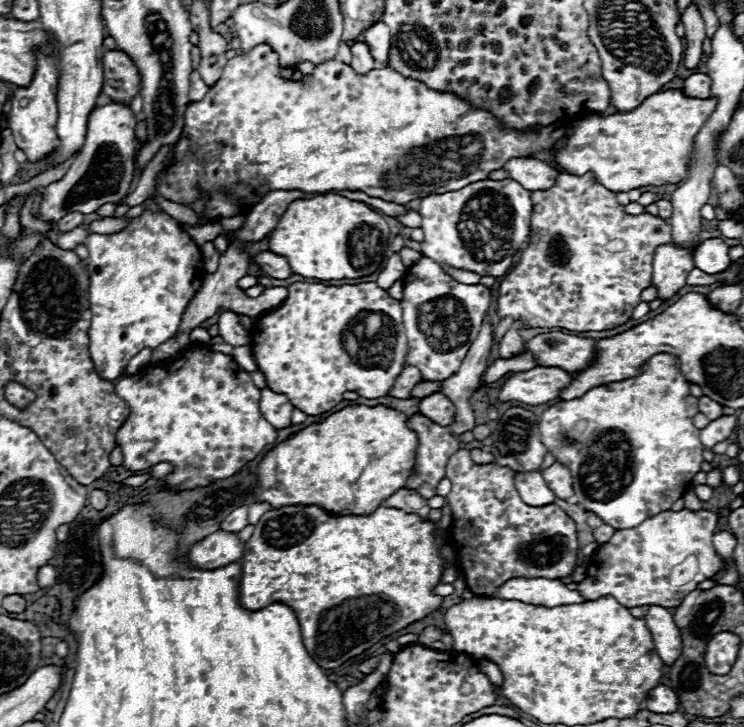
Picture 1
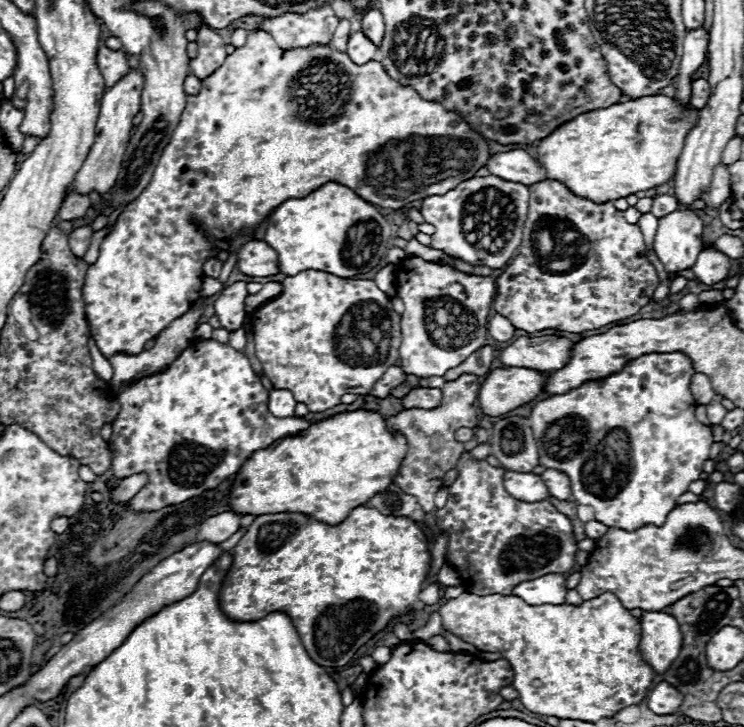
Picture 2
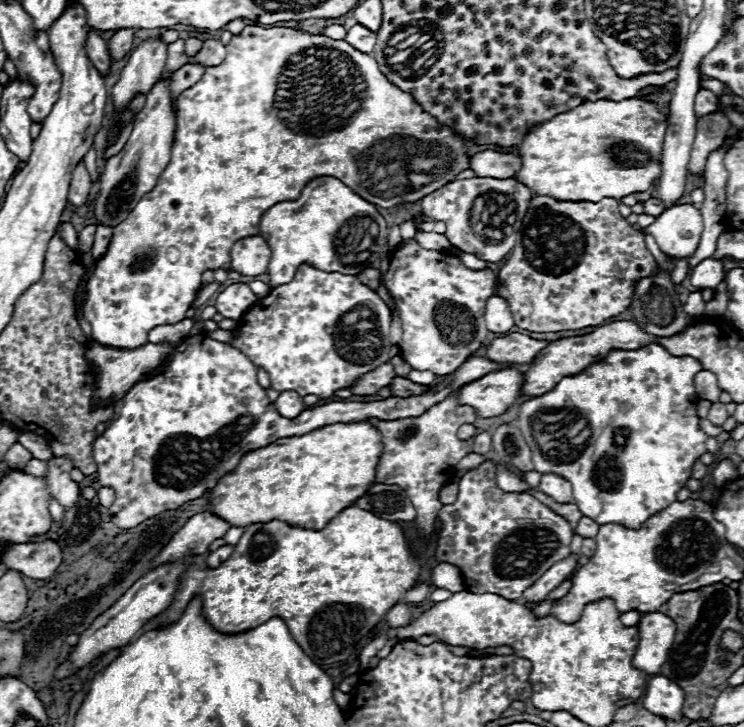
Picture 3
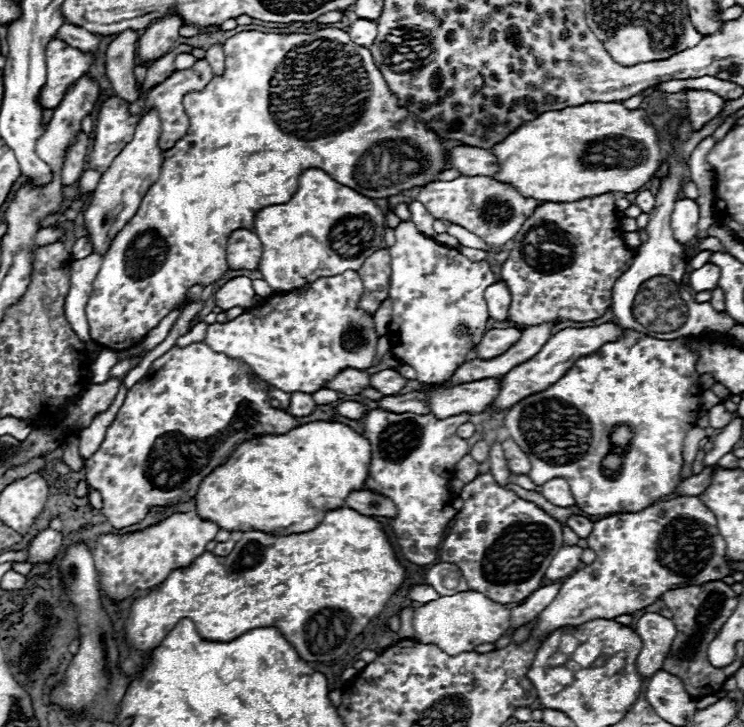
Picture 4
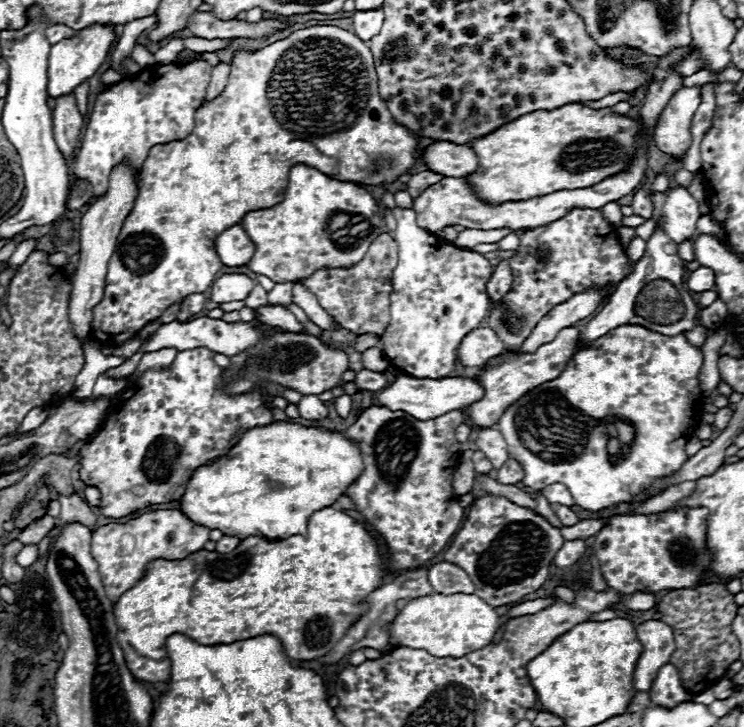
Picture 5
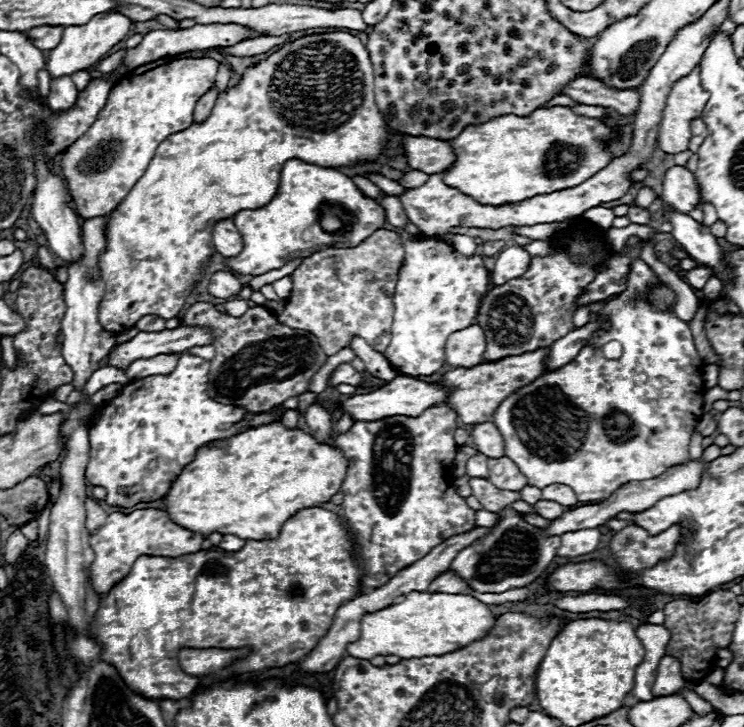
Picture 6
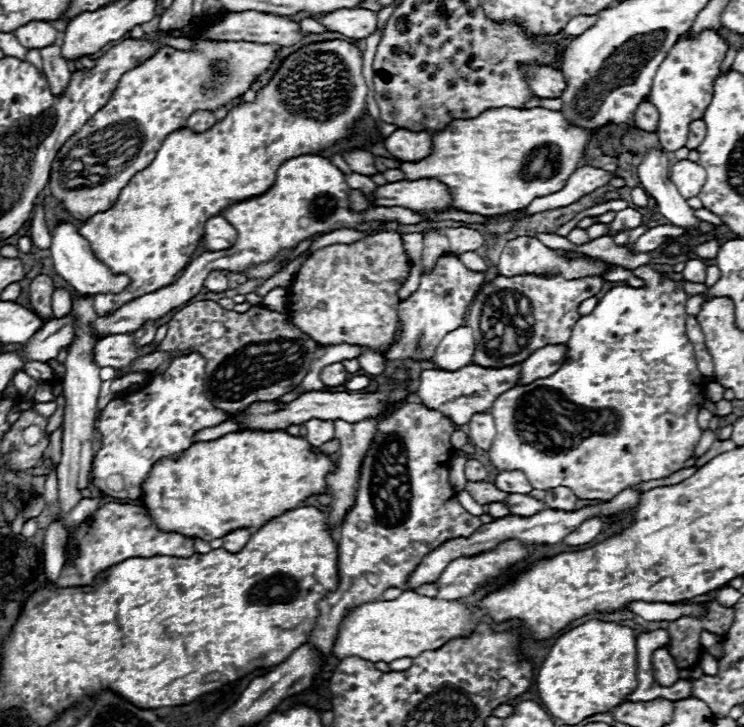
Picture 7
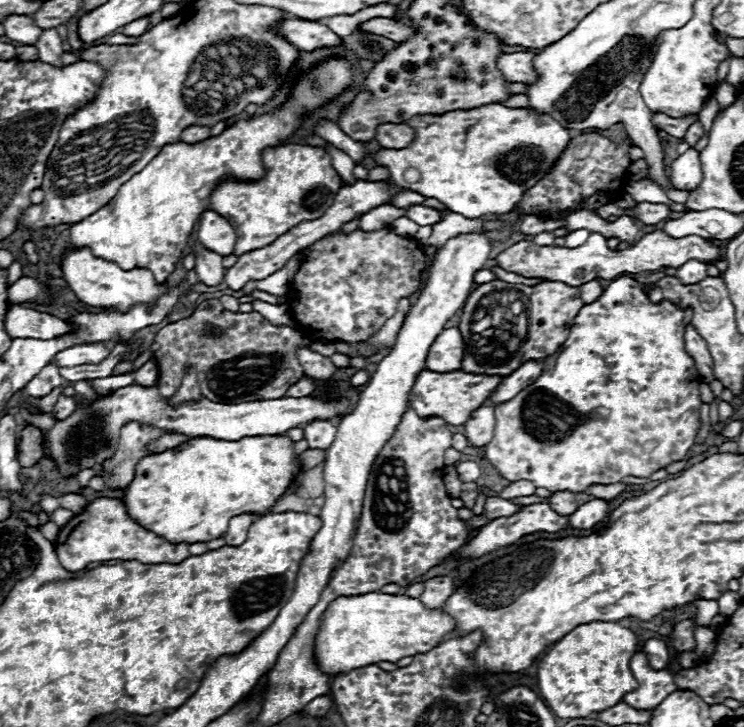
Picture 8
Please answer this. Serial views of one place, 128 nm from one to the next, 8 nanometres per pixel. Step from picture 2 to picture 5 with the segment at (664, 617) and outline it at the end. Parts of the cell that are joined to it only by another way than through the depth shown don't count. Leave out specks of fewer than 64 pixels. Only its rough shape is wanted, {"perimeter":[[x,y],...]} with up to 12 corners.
{"perimeter":[[662,620],[636,626],[644,650],[634,688],[646,692],[674,652],[672,628]]}

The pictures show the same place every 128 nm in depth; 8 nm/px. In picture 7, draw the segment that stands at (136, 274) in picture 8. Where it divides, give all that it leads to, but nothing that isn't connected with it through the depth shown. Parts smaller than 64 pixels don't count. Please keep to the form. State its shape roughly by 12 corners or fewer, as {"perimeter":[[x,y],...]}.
{"perimeter":[[70,222],[54,224],[56,272],[82,296],[122,292]]}

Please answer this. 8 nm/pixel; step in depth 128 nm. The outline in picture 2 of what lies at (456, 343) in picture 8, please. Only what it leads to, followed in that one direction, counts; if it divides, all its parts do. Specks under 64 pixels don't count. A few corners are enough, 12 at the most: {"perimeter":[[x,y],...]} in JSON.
{"perimeter":[[562,336],[516,338],[500,352],[504,366],[554,370],[570,362]]}

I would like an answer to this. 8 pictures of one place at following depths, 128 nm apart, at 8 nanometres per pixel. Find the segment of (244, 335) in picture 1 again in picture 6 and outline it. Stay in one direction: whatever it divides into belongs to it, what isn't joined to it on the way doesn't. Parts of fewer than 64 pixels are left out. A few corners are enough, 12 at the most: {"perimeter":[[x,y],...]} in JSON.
{"perimeter":[[216,272],[208,292],[222,300],[248,300],[249,286],[240,284],[232,272]]}

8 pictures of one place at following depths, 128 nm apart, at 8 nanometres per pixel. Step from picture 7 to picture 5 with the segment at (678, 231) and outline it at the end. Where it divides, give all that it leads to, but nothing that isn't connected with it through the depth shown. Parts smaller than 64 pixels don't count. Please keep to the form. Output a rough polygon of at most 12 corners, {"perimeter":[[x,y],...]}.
{"perimeter":[[596,290],[550,310],[516,350],[536,352],[600,304]]}

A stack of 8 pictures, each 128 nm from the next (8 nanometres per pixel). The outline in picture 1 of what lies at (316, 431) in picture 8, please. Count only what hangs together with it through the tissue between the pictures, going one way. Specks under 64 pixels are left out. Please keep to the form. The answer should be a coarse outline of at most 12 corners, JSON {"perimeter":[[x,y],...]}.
{"perimeter":[[262,390],[262,416],[282,430],[294,406],[286,394]]}

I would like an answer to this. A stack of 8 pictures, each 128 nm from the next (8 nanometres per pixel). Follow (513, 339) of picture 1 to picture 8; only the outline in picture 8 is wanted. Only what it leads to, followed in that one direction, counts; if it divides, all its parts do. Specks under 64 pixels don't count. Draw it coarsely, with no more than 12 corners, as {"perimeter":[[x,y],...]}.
{"perimeter":[[656,230],[626,250],[592,232],[584,246],[520,240],[496,264],[582,286],[622,274],[718,260],[700,236]]}

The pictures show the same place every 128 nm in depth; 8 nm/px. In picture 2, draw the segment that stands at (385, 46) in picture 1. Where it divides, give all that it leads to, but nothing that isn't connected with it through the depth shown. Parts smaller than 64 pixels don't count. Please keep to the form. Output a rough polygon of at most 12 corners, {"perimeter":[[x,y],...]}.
{"perimeter":[[366,10],[362,32],[372,44],[380,46],[384,18],[378,10]]}

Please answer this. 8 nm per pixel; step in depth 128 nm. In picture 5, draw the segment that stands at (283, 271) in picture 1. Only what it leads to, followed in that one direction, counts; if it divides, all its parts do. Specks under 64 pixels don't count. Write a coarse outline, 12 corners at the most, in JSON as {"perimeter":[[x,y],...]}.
{"perimeter":[[240,224],[222,232],[216,248],[224,266],[244,266],[254,242]]}

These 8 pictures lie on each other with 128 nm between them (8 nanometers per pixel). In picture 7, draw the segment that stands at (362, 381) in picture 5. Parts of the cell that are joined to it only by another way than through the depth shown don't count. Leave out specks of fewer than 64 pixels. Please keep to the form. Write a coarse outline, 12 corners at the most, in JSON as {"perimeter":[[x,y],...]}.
{"perimeter":[[340,362],[326,366],[324,386],[340,386],[348,372]]}

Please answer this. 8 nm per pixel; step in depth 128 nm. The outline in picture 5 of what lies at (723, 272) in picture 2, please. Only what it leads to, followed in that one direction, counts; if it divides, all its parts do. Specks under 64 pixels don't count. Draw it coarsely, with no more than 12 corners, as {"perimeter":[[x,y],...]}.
{"perimeter":[[712,268],[688,274],[686,286],[692,292],[712,290],[716,276]]}

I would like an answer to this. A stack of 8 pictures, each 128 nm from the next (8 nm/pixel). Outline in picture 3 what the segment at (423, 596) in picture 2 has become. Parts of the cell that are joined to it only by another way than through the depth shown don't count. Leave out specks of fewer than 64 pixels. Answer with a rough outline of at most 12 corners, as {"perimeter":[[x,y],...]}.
{"perimeter":[[396,604],[386,622],[390,628],[412,622],[414,604]]}

